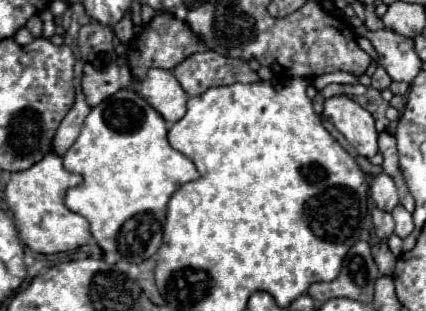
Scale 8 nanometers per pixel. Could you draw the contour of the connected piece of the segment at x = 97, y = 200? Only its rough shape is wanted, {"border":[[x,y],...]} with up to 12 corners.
{"border":[[132,89],[62,157],[66,207],[102,251],[158,251],[168,199],[200,177]]}

